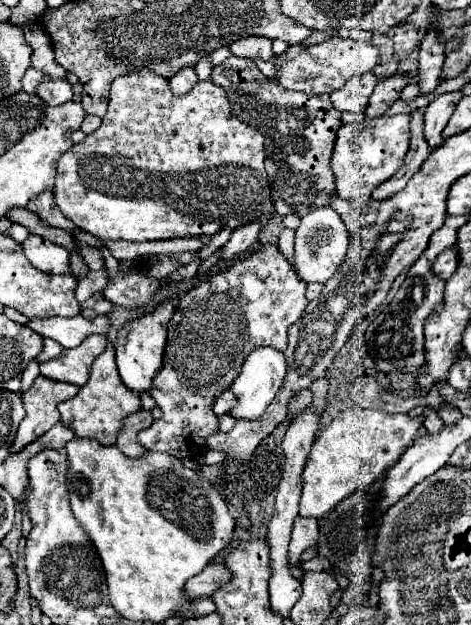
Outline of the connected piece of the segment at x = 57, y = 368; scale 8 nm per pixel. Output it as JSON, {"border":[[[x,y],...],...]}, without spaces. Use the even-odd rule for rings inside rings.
{"border":[[[90,335],[82,345],[64,349],[60,357],[56,357],[56,363],[40,363],[40,373],[48,379],[82,387],[88,381],[92,361],[104,351],[106,343],[106,335]]]}

